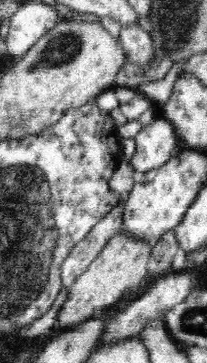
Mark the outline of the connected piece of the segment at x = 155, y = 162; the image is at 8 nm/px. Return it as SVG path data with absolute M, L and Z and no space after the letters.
M157 116L135 136L135 152L129 165L138 173L159 168L174 157L178 150L176 141L178 136L172 123Z

